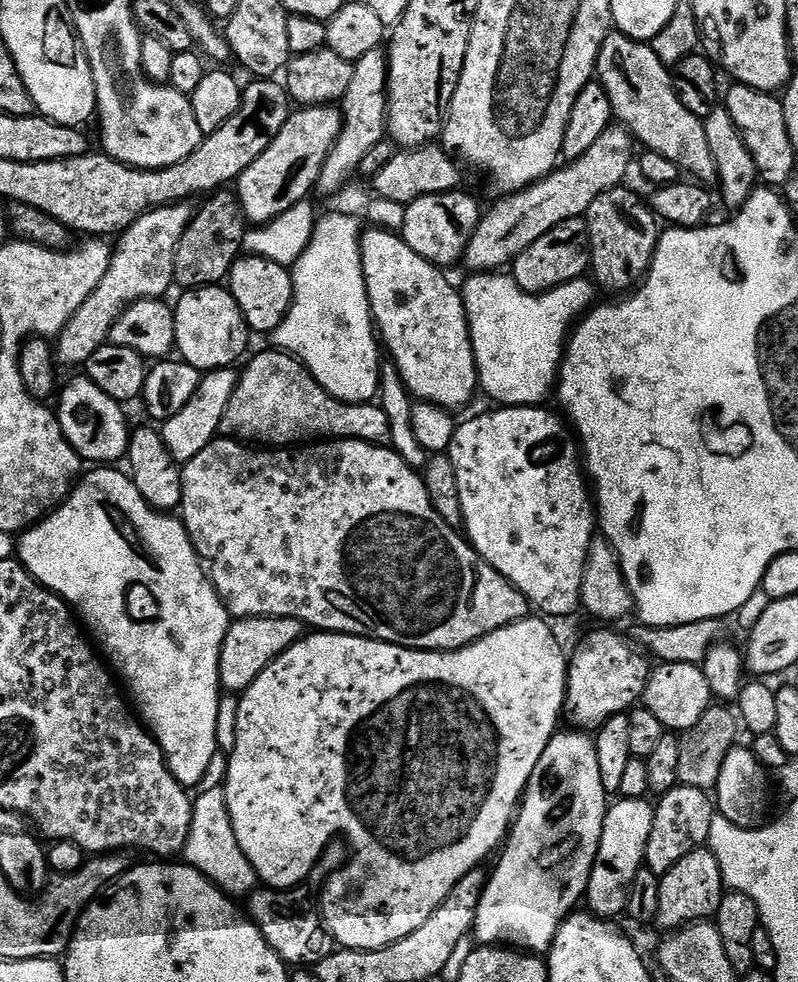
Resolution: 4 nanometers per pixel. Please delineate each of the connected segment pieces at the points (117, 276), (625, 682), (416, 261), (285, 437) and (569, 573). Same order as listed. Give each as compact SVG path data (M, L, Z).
M191 203L167 204L151 208L133 224L119 233L117 244L112 248L112 261L94 294L78 306L78 310L66 322L54 344L59 363L87 365L90 354L109 343L114 322L135 300L154 300L167 297L168 287L174 284L174 254L186 226L192 220Z
M600 626L600 629L597 632L592 632L580 645L576 648L576 653L571 653L570 659L568 660L568 690L564 693L564 709L563 715L566 717L566 720L569 720L571 727L576 730L598 730L610 717L612 716L622 716L625 715L629 710L637 707L641 703L642 697L644 695L644 690L646 688L646 682L648 681L650 675L650 660L647 655L631 639L623 640L616 632L611 632L611 627Z
M379 226L365 231L360 238L362 270L366 278L368 301L372 307L372 319L378 329L379 339L395 364L398 374L408 391L417 401L437 404L440 408L457 410L464 408L478 392L476 359L472 349L472 335L468 329L468 309L466 300L456 293L456 288L447 280L445 273L436 265L418 258L404 237L392 230Z
M279 350L267 351L258 353L252 361L249 359L243 365L244 372L242 368L230 406L226 406L226 414L220 423L221 437L251 442L256 446L304 446L309 442L329 440L364 440L367 444L381 446L389 443L390 422L379 403L347 404L344 400L336 400L295 356Z
M500 406L495 409L497 412L484 412L481 416L466 421L461 428L459 425L453 431L452 441L446 455L452 460L457 474L458 494L464 515L463 531L466 533L468 543L475 548L477 554L486 563L494 566L494 570L498 570L498 574L502 574L502 578L511 582L528 599L529 605L533 609L541 608L545 612L541 612L545 617L553 618L552 616L568 616L575 608L581 607L580 591L582 590L584 567L588 557L588 547L598 528L598 517L593 497L590 495L589 485L586 483L586 472L582 467L582 452L574 439L573 429L566 423L563 415L557 414L555 416L554 413L547 412L546 409L547 407L544 406L525 406L523 408Z

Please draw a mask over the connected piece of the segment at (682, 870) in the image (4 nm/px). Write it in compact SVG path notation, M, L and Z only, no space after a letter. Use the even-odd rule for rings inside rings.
M705 846L686 854L686 858L682 858L682 862L678 862L678 866L674 866L660 876L655 927L675 930L715 917L725 891L722 870L718 866L718 858L714 858L711 848Z

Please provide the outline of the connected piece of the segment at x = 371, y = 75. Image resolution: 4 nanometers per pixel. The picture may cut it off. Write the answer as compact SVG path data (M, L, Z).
M380 48L362 54L354 62L354 79L346 89L342 101L344 128L338 134L326 162L318 185L325 197L332 196L338 189L349 183L357 175L359 162L372 146L385 139L388 127L388 57Z

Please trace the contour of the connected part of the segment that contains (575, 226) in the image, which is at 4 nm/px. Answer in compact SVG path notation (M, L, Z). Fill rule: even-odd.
M570 218L554 230L542 234L534 246L522 250L510 265L510 275L524 292L549 292L571 280L581 279L589 271L592 250L588 247L588 222L584 218Z

